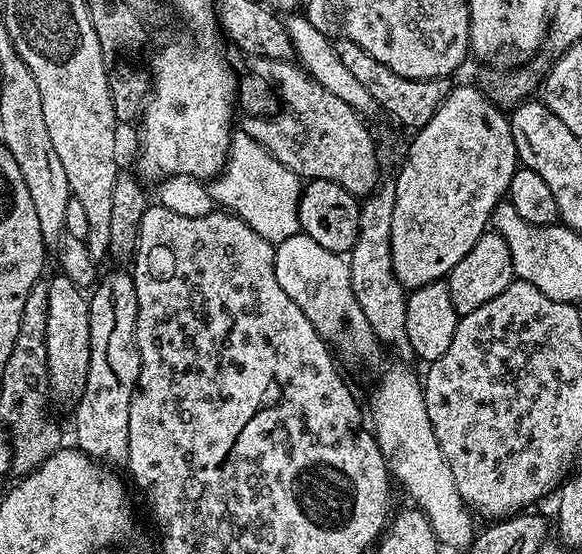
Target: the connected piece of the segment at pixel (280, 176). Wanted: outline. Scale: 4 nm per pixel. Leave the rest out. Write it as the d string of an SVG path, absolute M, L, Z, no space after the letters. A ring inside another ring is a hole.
M237 130L232 137L232 149L228 152L228 161L224 164L222 174L211 180L210 190L213 204L227 209L231 214L238 216L258 237L273 245L286 241L286 237L294 237L301 234L298 221L298 201L302 190L300 176L294 174L282 161L278 161L258 141L254 141L245 131Z

